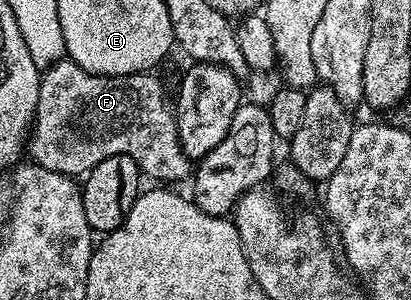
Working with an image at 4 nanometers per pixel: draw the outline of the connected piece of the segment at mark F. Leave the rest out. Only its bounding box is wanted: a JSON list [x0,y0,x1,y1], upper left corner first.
[28,60,192,184]

